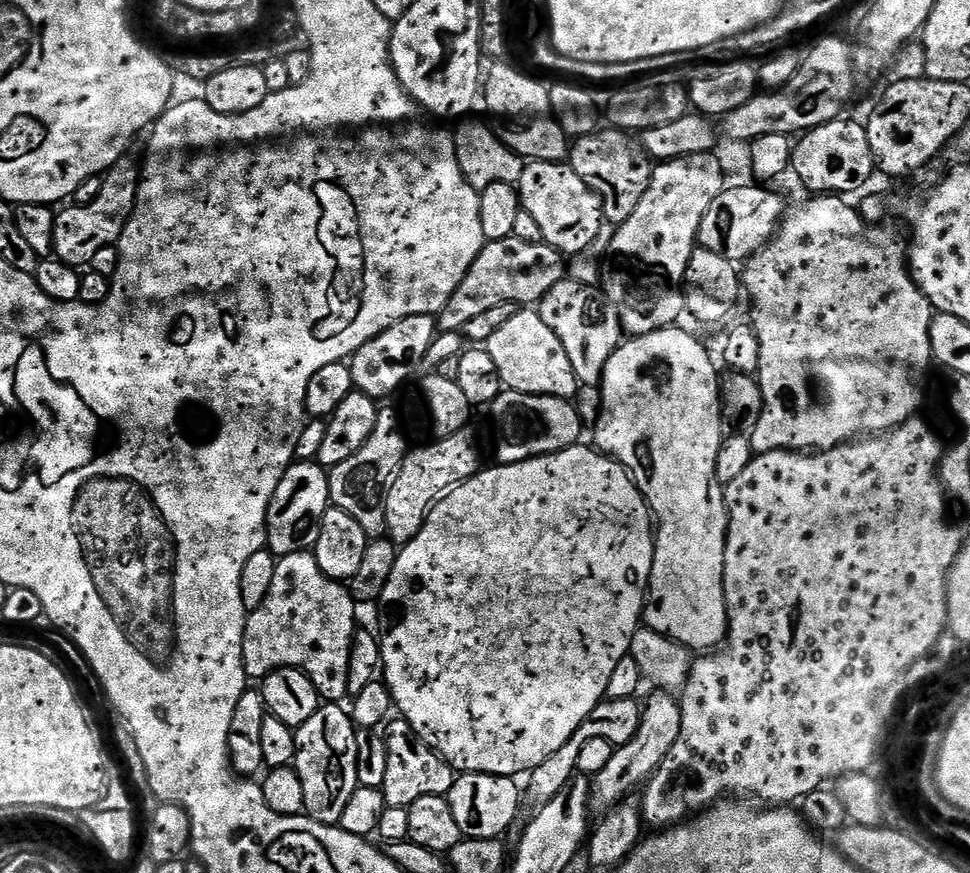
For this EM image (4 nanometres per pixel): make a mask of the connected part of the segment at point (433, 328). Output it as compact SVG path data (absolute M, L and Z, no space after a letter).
M411 316L393 328L387 328L351 356L353 389L377 402L383 402L387 396L394 395L415 374L416 367L419 369L423 365L426 350L430 350L432 339L437 335L436 316Z

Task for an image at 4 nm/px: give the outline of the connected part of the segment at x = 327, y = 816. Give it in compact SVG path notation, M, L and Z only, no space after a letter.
M336 702L321 703L320 709L302 726L295 729L296 758L294 767L302 778L306 798L305 813L319 824L339 825L342 810L350 802L350 794L358 787L358 731L351 715Z

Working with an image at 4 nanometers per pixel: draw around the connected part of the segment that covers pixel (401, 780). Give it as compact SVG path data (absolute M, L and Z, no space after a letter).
M393 719L387 725L384 741L386 742L386 782L382 791L387 807L408 808L414 802L418 802L418 798L447 796L456 781L458 775L456 769L451 768L434 748L422 742L422 738L414 734L414 730L404 719Z

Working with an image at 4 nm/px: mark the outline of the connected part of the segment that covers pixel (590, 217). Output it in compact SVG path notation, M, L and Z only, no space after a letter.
M541 160L525 163L518 191L521 209L534 217L536 225L542 229L544 243L565 257L574 257L591 246L599 228L606 223L604 201L578 178L571 163Z

